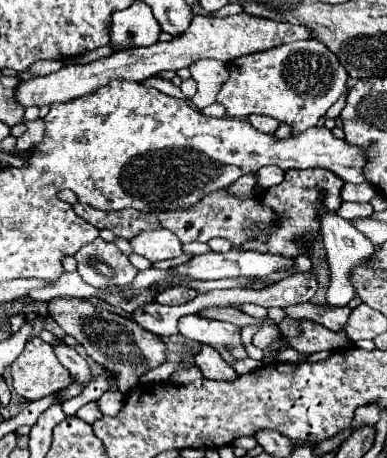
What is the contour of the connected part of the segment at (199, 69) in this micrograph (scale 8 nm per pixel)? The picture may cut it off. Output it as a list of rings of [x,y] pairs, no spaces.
[[[199,59],[189,65],[189,71],[199,87],[195,97],[191,99],[191,105],[195,109],[203,109],[215,103],[217,91],[221,89],[221,85],[225,83],[229,75],[229,65],[223,61],[215,61],[215,59]]]

